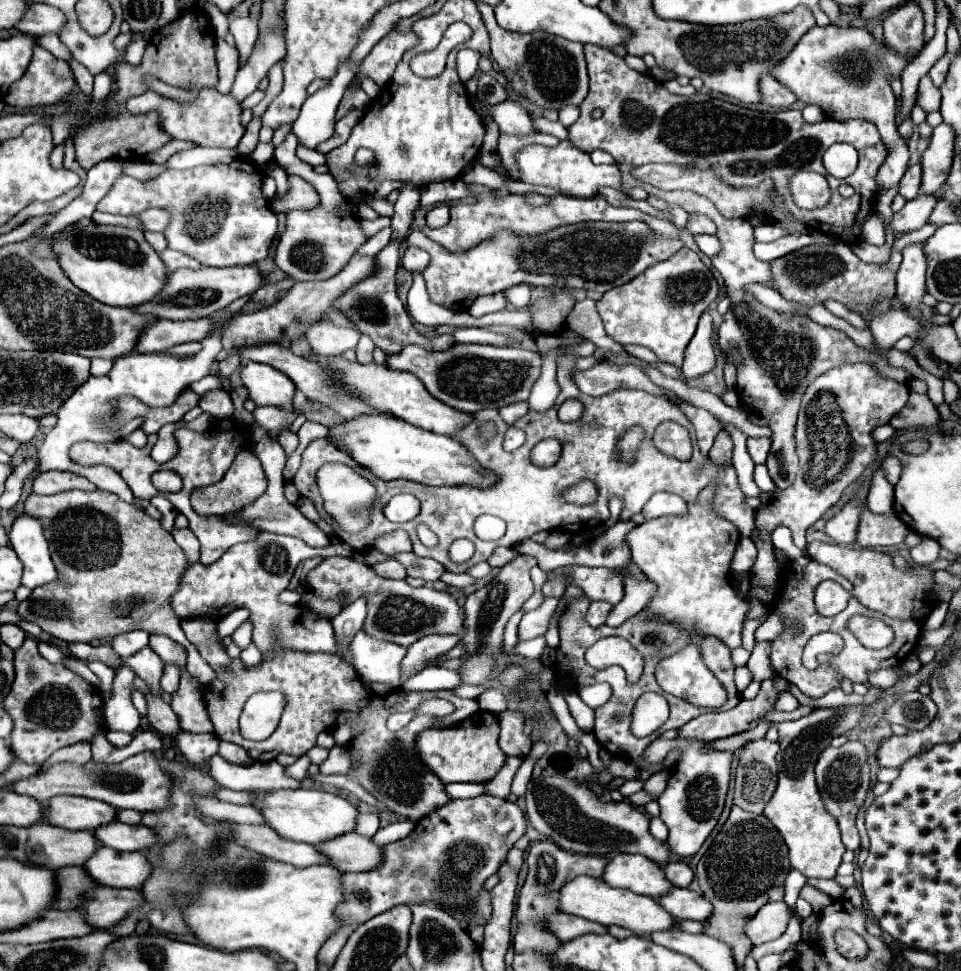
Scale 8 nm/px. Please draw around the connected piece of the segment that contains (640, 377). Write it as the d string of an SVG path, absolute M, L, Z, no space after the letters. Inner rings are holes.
M596 364L590 370L576 370L574 372L576 384L582 392L590 394L590 396L602 396L610 390L628 386L628 388L640 388L652 394L660 394L666 396L664 390L660 390L658 386L652 384L652 380L644 374L642 368L636 366L616 366L616 364ZM610 386L610 390L608 390Z

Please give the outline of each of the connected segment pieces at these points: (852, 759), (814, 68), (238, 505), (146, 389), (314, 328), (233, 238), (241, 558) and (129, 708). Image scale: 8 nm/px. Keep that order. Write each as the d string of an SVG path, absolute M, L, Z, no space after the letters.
M846 742L840 748L828 746L816 762L816 782L818 782L820 796L826 804L826 810L838 820L840 832L842 832L842 842L848 850L858 850L858 846L860 846L860 838L858 838L854 820L856 820L858 808L862 806L866 792L870 788L870 766L868 766L866 758L868 758L866 748L860 742Z
M814 26L798 44L782 58L770 74L784 86L788 86L798 100L820 106L832 120L862 118L874 122L882 142L892 146L892 152L878 170L876 184L878 194L898 186L902 174L908 168L908 146L896 128L896 96L888 84L890 76L900 76L908 60L896 56L888 46L878 46L872 34L864 28L838 28L838 26Z
M242 450L236 456L232 468L226 472L226 476L220 482L192 490L192 508L202 516L236 514L242 508L246 508L248 504L252 504L258 496L262 496L264 490L266 490L266 476L264 476L264 470L260 466L260 460L254 456L254 452Z
M212 328L210 334L200 344L202 344L202 350L192 358L176 358L176 356L170 356L170 354L164 354L164 352L162 354L160 352L144 354L144 356L140 356L136 352L130 352L126 356L116 358L112 370L106 376L88 378L84 384L80 384L74 390L74 394L60 406L60 410L56 414L58 422L56 422L54 430L48 432L44 444L38 452L38 470L36 472L42 472L42 470L70 470L70 472L76 472L76 474L86 476L88 480L92 480L96 484L96 488L106 490L106 492L114 492L124 502L136 504L134 494L124 484L120 474L116 474L112 468L102 466L102 464L96 464L96 466L76 464L74 460L70 460L68 448L76 442L86 442L86 440L88 442L114 442L114 440L130 434L132 430L140 428L140 418L134 418L134 420L126 422L120 428L108 428L108 422L114 414L112 404L122 396L134 396L134 398L138 398L140 402L144 402L148 406L170 406L184 388L188 388L192 382L196 382L196 380L210 374L214 356L222 350L222 328Z
M324 316L322 320L310 324L304 336L316 354L328 356L328 354L344 354L346 350L356 348L360 332L354 328L336 326L328 316Z
M238 156L230 164L214 164L214 166L198 166L192 170L166 170L158 178L138 184L130 176L120 176L110 192L98 202L96 210L108 212L108 214L122 214L132 216L136 212L142 212L146 208L162 208L170 212L170 224L164 230L164 236L168 240L168 248L184 252L198 260L202 266L246 266L254 264L262 258L266 258L268 248L272 244L272 238L278 228L276 214L268 208L266 198L262 196L262 172L258 166L254 166L248 158Z
M262 532L252 544L236 544L224 552L220 560L210 566L192 564L182 574L178 592L170 598L170 606L174 614L184 618L196 616L214 616L222 618L236 608L248 608L250 620L254 622L254 636L252 642L264 654L274 646L302 650L302 652L336 652L332 624L326 618L318 618L314 612L306 612L302 606L288 606L278 602L278 594L286 590L294 568L300 560L314 558L314 556L352 556L354 550L338 540L334 548L310 548L302 540L282 534Z
M118 668L114 678L114 696L104 704L104 724L108 730L136 732L140 724L140 714L130 700L130 682L134 680L130 668Z

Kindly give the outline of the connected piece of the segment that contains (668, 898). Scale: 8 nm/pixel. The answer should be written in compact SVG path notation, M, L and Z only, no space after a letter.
M672 888L664 896L656 898L656 902L672 914L676 920L706 920L710 916L710 902L688 888Z

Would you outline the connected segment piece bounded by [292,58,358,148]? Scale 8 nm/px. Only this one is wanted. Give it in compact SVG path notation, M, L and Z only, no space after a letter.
M344 58L338 66L336 76L328 80L328 86L320 88L316 94L308 96L300 116L296 118L292 132L306 148L316 148L316 144L328 140L334 132L334 114L342 100L346 86L354 80L358 64L350 58Z

